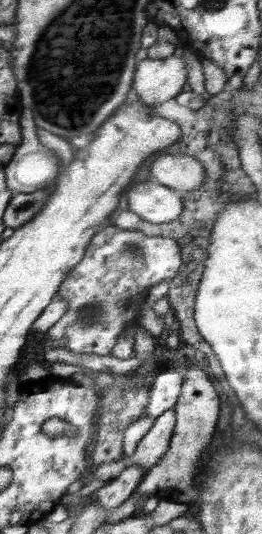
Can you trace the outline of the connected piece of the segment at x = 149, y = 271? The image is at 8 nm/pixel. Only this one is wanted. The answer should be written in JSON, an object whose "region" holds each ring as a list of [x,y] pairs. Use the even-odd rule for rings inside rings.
{"region":[[[107,224],[100,228],[90,239],[90,244],[86,245],[86,251],[80,262],[72,267],[70,273],[66,274],[64,281],[60,283],[57,293],[62,299],[68,301],[68,310],[54,326],[47,330],[45,337],[50,340],[66,337],[67,342],[64,347],[78,356],[81,354],[111,355],[120,331],[126,325],[137,323],[140,308],[144,304],[150,288],[163,279],[172,279],[180,270],[180,265],[185,261],[180,254],[180,248],[172,238],[150,237],[140,231],[122,229],[114,224]]]}

